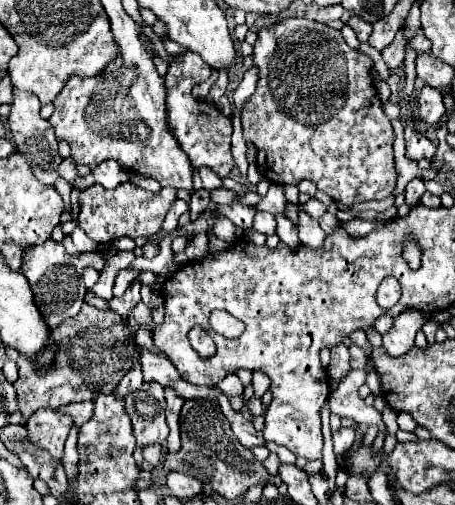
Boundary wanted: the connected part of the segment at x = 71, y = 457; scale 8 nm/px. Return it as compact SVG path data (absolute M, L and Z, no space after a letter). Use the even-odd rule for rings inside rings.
M73 425L71 433L67 437L67 443L65 443L65 455L61 459L69 477L77 475L77 435L79 435L79 427Z

